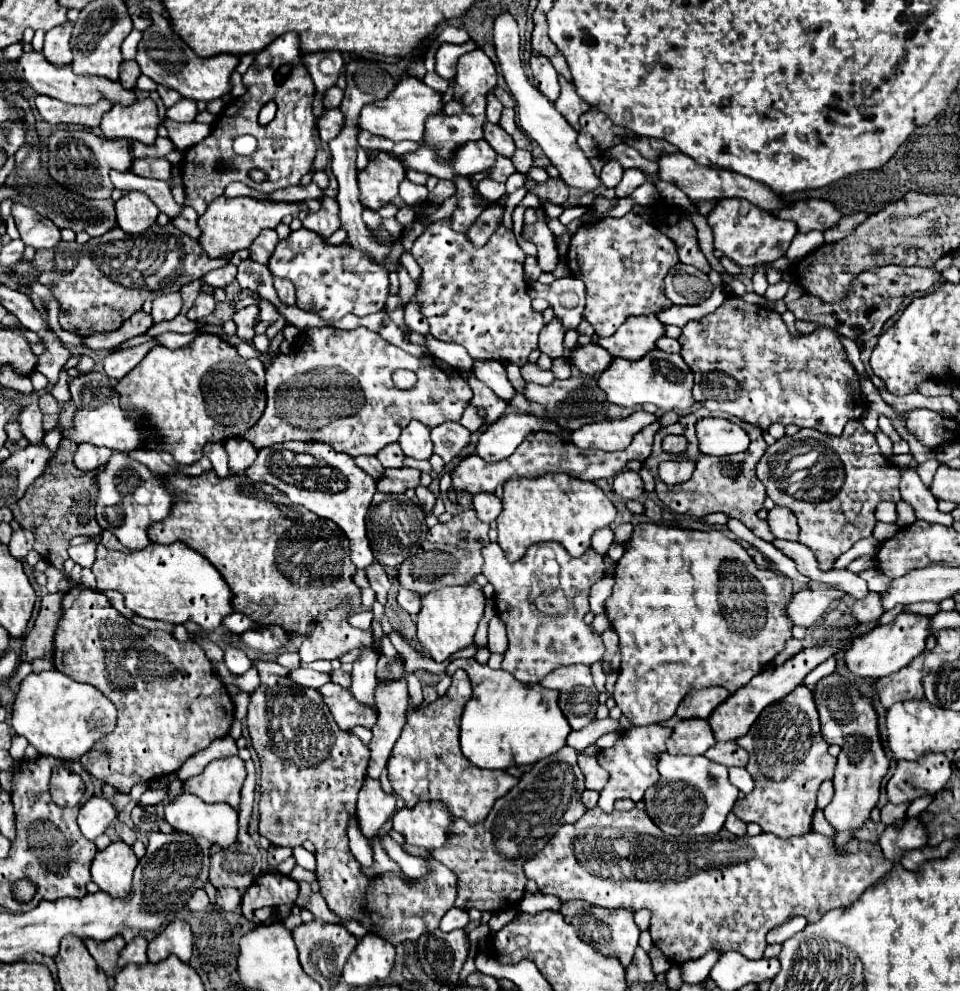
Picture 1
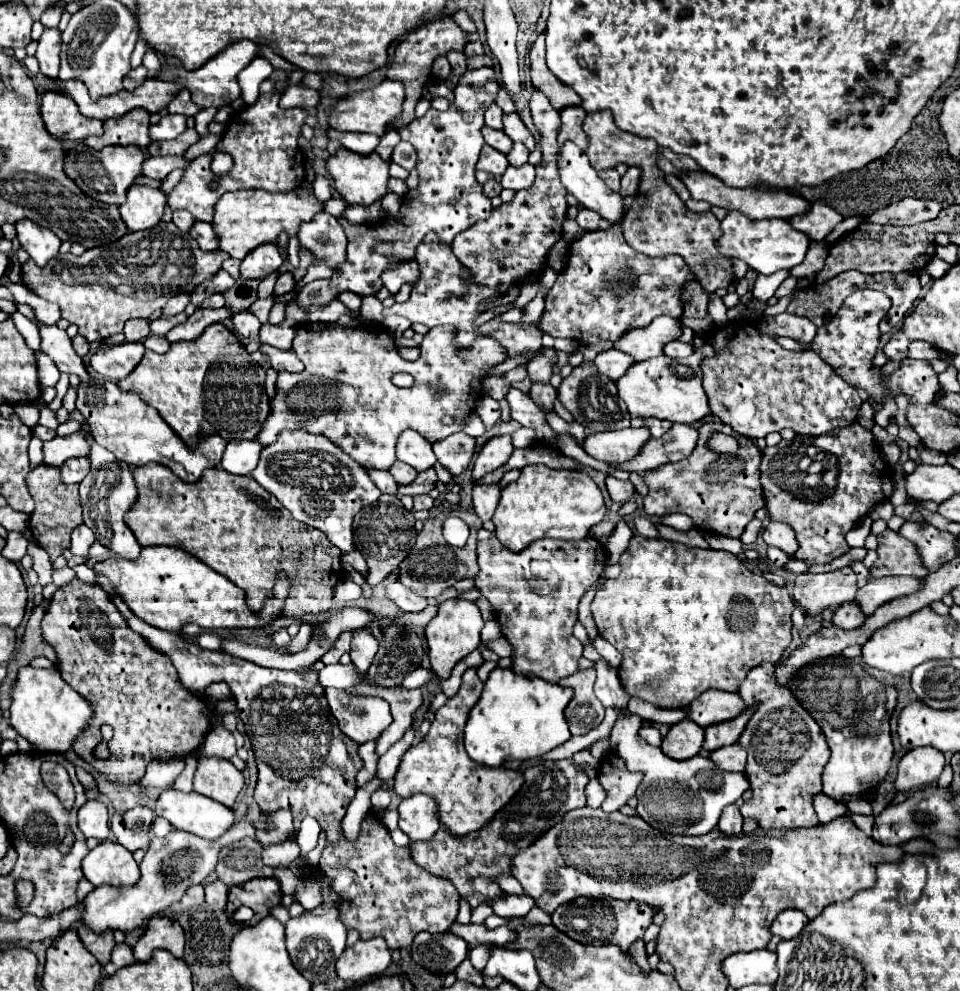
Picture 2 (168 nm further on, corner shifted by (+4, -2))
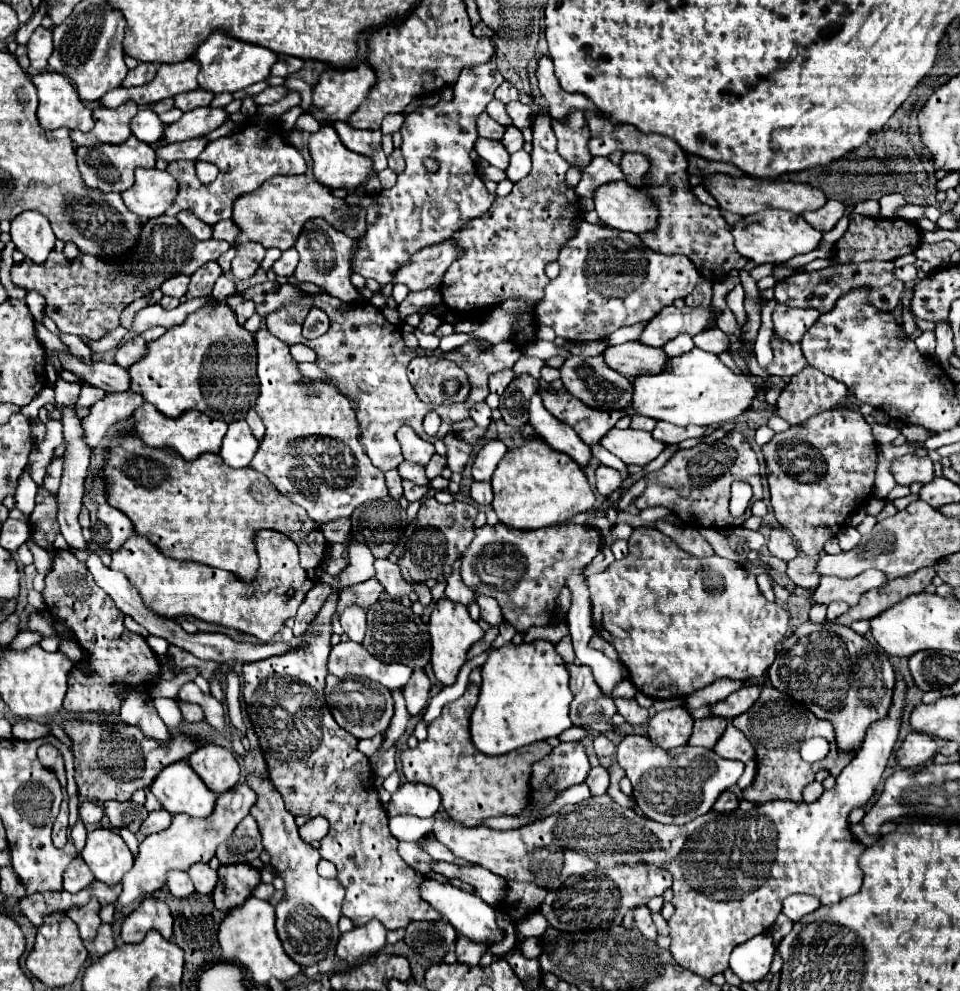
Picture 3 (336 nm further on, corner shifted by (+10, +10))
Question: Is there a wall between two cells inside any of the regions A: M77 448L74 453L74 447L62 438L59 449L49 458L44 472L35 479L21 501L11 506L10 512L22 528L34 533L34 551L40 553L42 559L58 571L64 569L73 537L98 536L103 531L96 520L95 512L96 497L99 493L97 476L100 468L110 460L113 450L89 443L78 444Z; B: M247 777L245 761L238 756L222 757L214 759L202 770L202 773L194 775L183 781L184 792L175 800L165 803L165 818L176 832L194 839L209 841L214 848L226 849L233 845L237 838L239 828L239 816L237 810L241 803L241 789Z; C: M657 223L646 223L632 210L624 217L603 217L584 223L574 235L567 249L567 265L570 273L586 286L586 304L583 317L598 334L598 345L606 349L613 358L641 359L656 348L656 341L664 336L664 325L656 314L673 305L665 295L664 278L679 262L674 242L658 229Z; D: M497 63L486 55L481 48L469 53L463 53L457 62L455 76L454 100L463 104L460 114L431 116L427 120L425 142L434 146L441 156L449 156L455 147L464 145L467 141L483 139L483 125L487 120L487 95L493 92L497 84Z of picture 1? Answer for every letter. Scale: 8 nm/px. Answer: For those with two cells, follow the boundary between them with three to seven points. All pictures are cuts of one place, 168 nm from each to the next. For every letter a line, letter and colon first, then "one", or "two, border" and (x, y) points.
A: two, border (74, 453), (72, 455), (73, 462), (81, 469), (99, 468)
B: two, border (184, 792), (195, 794), (209, 803), (225, 803), (236, 810)
C: two, border (655, 314), (648, 313), (646, 315), (630, 316), (613, 333), (599, 337)
D: one

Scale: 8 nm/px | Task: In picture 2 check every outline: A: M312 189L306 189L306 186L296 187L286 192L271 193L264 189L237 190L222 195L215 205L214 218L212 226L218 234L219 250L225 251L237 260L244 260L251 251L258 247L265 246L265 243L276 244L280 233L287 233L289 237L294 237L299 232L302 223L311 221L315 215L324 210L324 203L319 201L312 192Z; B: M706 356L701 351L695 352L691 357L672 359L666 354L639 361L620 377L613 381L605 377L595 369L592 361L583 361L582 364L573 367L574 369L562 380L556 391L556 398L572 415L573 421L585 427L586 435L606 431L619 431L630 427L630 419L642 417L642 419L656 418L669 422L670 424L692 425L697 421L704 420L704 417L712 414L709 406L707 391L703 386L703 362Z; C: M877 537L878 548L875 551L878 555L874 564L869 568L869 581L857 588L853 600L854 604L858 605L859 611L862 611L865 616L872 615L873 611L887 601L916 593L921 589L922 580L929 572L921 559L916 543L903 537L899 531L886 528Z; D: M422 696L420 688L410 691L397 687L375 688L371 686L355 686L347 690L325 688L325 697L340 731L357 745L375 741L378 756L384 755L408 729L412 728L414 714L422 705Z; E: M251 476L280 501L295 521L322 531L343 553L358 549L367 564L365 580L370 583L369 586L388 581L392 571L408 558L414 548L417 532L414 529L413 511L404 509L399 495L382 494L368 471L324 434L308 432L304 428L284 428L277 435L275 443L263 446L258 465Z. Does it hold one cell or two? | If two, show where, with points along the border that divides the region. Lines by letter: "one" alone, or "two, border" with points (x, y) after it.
A: one
B: two, border (615, 381), (617, 394), (623, 400), (631, 417)
C: two, border (869, 578), (889, 575), (910, 575), (922, 579)
D: two, border (347, 689), (357, 693), (378, 695), (389, 705), (392, 721), (376, 741)
E: two, border (383, 494), (376, 502), (364, 506), (353, 517), (352, 540), (355, 547)

